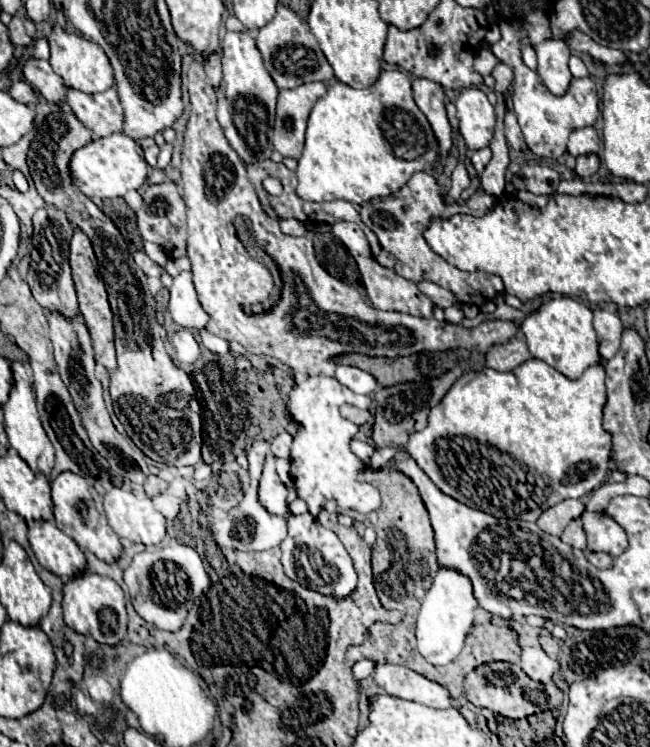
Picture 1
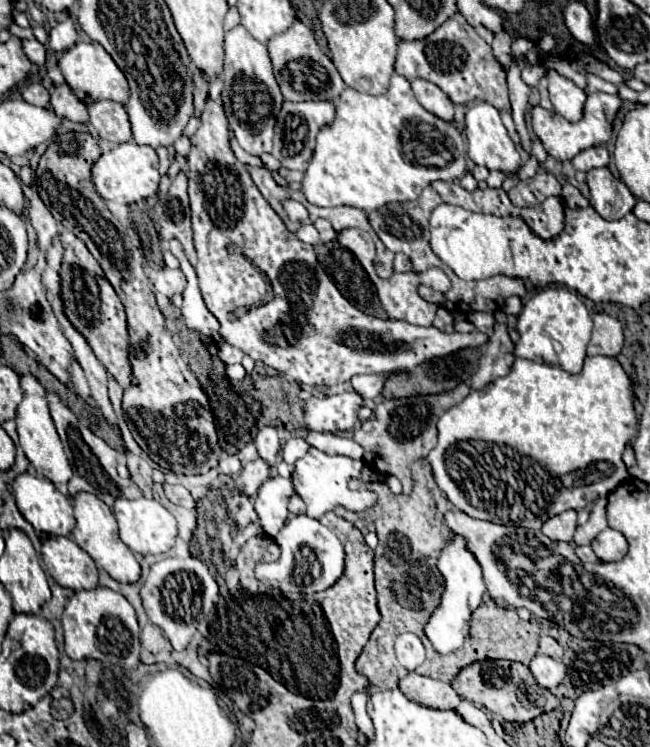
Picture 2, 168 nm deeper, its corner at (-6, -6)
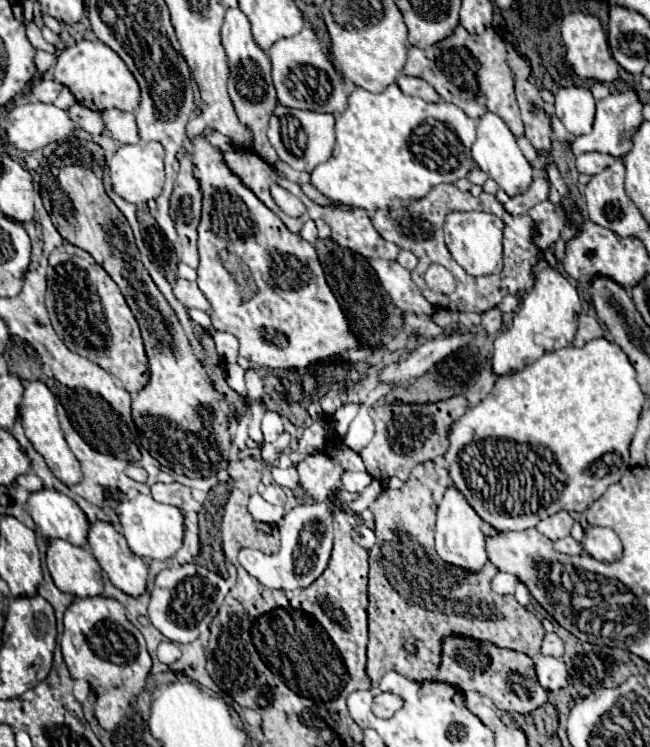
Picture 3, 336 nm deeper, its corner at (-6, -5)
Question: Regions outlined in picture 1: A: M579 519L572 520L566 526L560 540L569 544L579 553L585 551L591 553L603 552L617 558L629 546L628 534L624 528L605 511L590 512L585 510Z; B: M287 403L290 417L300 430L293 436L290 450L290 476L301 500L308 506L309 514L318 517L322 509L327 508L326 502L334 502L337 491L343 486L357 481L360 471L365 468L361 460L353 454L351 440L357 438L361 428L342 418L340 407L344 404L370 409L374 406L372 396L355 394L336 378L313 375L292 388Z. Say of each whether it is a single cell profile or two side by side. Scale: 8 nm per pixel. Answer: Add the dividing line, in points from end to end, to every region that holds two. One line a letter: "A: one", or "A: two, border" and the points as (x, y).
A: two, border (579, 519), (585, 533), (586, 550)
B: one

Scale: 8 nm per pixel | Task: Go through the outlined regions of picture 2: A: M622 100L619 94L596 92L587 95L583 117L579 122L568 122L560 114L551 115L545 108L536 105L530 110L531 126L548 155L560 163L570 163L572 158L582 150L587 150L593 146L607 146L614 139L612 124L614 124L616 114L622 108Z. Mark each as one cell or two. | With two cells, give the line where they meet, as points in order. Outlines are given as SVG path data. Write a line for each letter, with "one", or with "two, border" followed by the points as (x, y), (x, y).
A: one

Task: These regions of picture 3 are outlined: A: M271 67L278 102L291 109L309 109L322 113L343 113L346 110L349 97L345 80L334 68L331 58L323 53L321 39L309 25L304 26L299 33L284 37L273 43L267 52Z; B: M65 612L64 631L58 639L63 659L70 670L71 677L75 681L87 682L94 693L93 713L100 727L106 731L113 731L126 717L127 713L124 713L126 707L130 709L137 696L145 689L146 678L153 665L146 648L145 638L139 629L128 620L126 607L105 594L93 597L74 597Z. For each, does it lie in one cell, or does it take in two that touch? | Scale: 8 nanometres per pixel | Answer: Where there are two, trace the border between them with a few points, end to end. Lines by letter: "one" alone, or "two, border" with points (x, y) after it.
A: one
B: one

